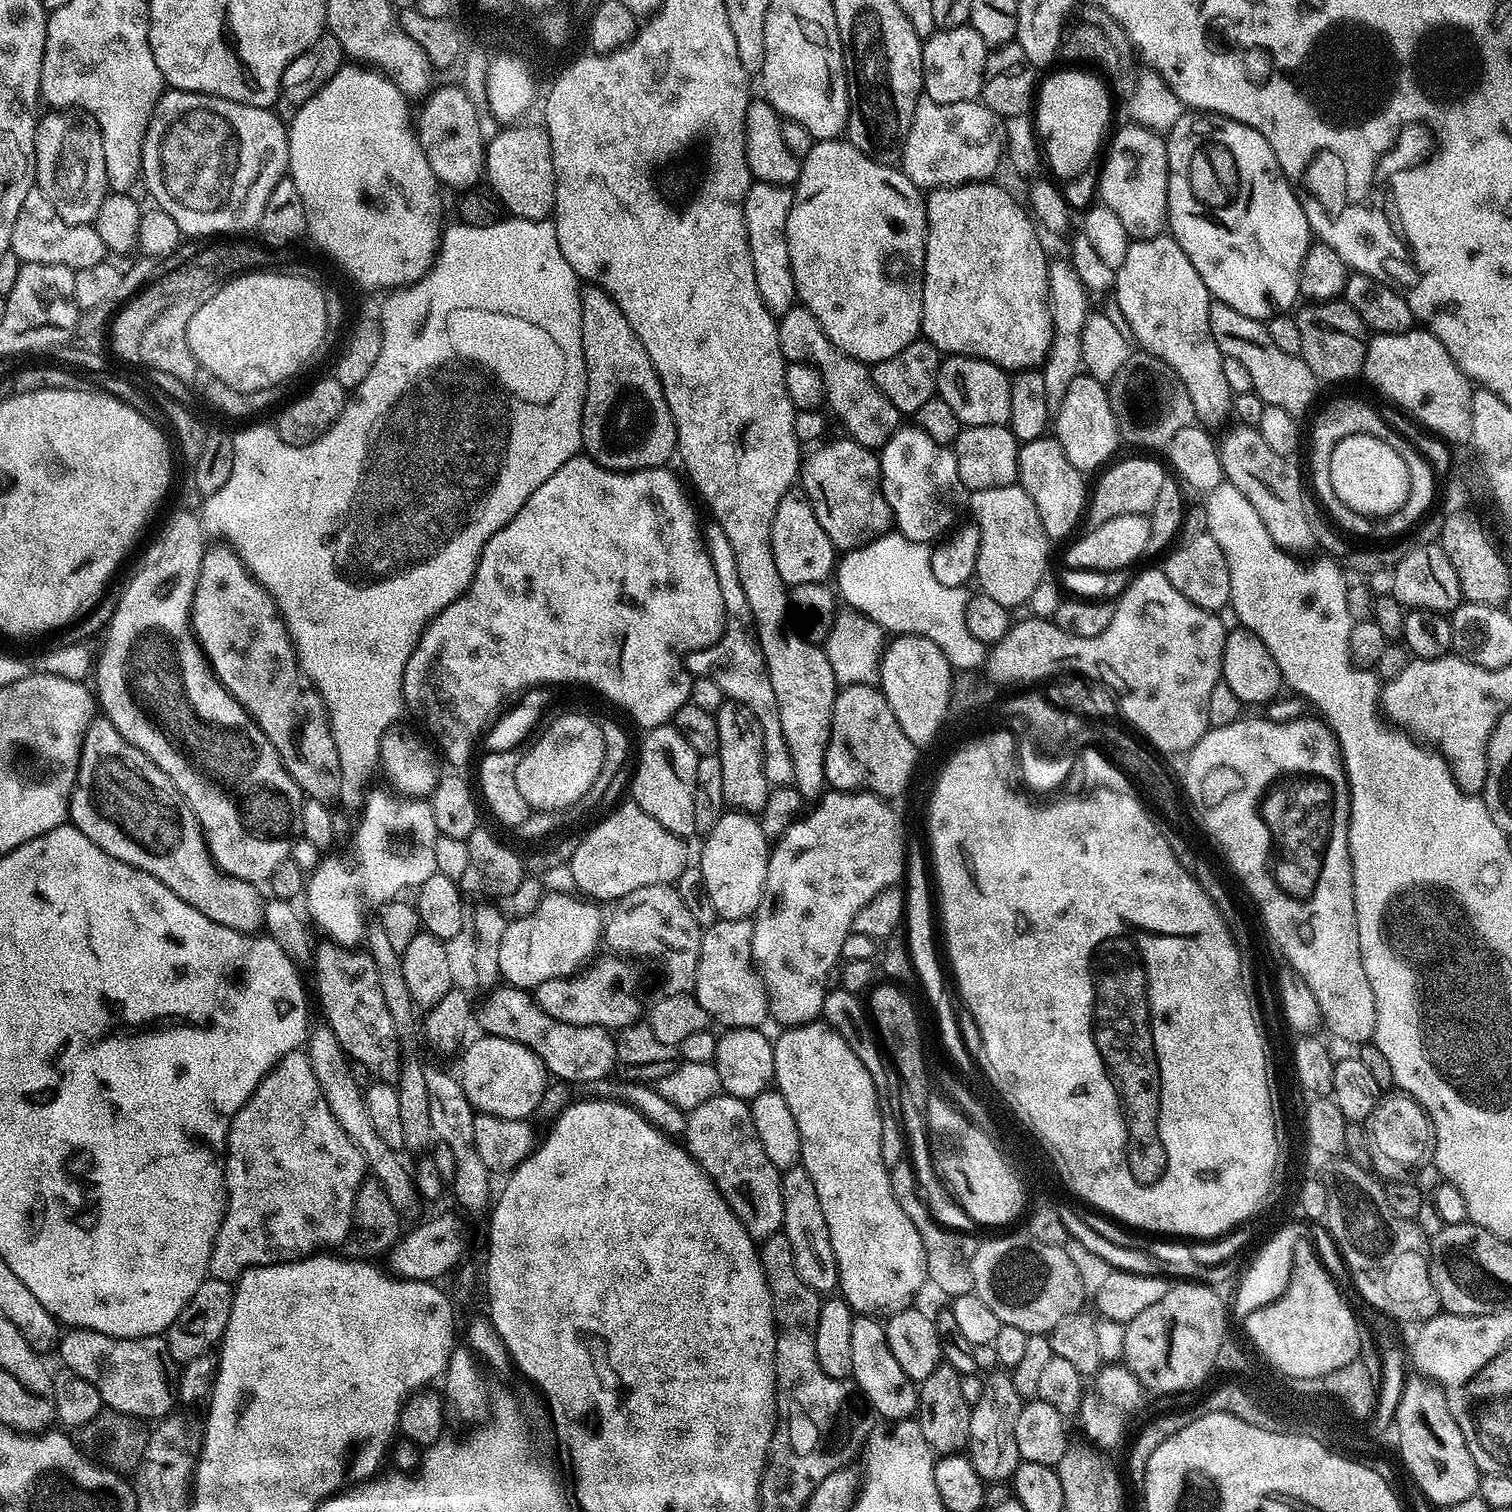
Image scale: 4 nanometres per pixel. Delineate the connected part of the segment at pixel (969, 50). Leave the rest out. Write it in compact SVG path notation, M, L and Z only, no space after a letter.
M970 26L942 28L923 41L922 66L924 67L923 95L934 102L966 102L977 99L984 85L984 67L990 48L978 38Z

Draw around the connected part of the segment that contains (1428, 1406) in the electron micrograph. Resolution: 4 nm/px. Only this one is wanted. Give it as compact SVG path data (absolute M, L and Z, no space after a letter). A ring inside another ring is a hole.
M1412 1374L1405 1379L1394 1436L1400 1439L1400 1460L1405 1470L1430 1505L1441 1504L1441 1509L1447 1510L1454 1502L1466 1502L1479 1493L1481 1470L1470 1454L1470 1446L1466 1446L1466 1438L1462 1438L1462 1430L1458 1430L1458 1422L1454 1422L1454 1414L1450 1414L1444 1390L1428 1377Z

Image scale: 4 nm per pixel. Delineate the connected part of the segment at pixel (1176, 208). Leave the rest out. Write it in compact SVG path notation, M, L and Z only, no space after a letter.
M1189 111L1166 134L1168 145L1168 227L1167 231L1182 246L1186 258L1190 258L1190 263L1194 270L1198 270L1198 278L1206 282L1208 292L1213 300L1226 302L1226 306L1234 306L1234 310L1246 314L1246 318L1263 320L1265 322L1272 319L1277 314L1284 314L1288 308L1300 296L1300 271L1302 262L1308 253L1309 244L1313 243L1312 227L1306 222L1306 214L1296 197L1296 190L1288 179L1284 177L1282 166L1278 166L1278 158L1274 150L1270 150L1270 142L1258 134L1250 126L1242 122L1232 120L1228 116L1218 116L1210 112Z

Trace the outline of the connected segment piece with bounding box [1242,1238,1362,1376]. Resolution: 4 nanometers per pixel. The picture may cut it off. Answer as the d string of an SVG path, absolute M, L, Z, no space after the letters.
M1308 1238L1297 1240L1286 1290L1274 1302L1243 1317L1243 1331L1250 1330L1275 1364L1297 1376L1316 1375L1344 1364L1355 1352L1356 1339L1362 1332L1356 1328L1356 1316L1336 1284L1339 1283L1324 1268L1313 1241Z

